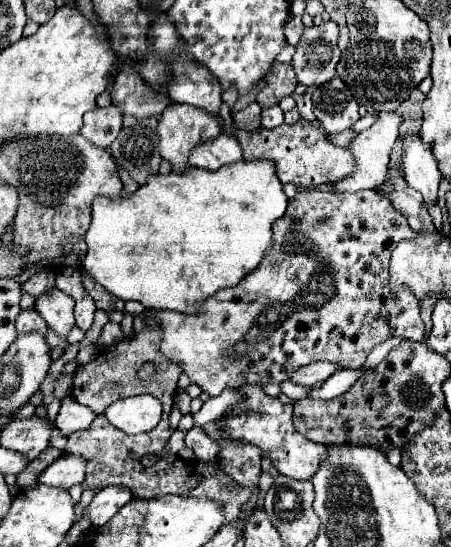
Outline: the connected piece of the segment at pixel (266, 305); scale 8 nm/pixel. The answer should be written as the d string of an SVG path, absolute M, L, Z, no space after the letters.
M318 189L300 191L300 195L288 203L284 217L280 217L274 223L274 247L268 255L264 255L264 263L260 267L256 267L256 271L248 273L236 287L218 291L216 297L208 299L208 303L204 303L204 307L200 307L200 315L184 315L178 311L152 311L162 321L162 329L164 329L160 351L166 357L170 357L172 361L184 365L182 369L190 377L190 381L200 385L200 389L206 391L208 395L216 397L226 387L238 389L242 385L280 383L280 381L288 379L288 375L294 369L316 363L316 361L330 361L330 363L338 363L344 369L358 369L366 361L368 351L372 351L372 347L386 341L388 337L422 341L424 327L422 327L422 319L420 319L420 311L418 311L418 299L406 287L400 287L400 291L392 293L392 289L388 285L390 283L388 263L390 263L392 249L402 239L414 239L415 236L415 231L410 229L406 223L406 217L402 213L398 213L392 207L392 203L386 197L382 197L378 191L354 191L354 193L332 193L332 191L318 191Z

